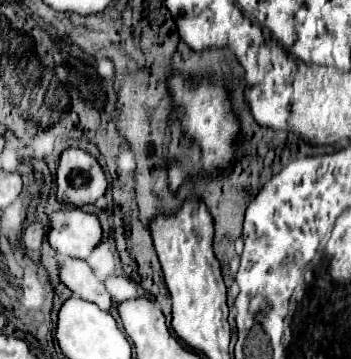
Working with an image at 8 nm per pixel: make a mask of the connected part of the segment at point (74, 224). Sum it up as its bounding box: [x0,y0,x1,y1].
[47,208,103,258]

